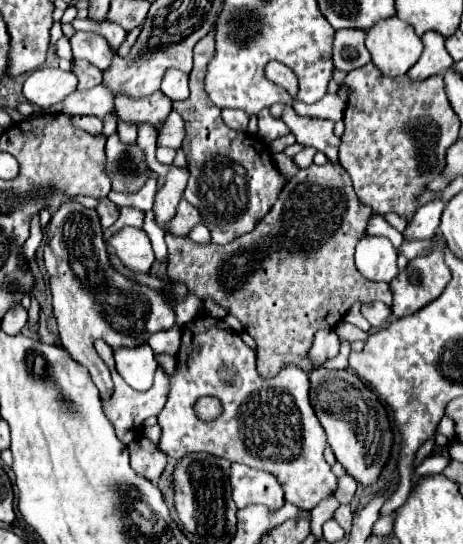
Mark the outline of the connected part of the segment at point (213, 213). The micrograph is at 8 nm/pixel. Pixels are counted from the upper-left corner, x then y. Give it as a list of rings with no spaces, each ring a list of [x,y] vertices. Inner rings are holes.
[[[214,32],[196,42],[194,70],[190,72],[190,96],[182,102],[174,102],[174,110],[178,110],[186,122],[182,150],[186,152],[190,180],[184,190],[184,200],[200,210],[202,222],[210,230],[210,242],[228,244],[256,228],[256,222],[260,222],[278,200],[286,180],[274,166],[270,148],[260,138],[248,138],[248,134],[228,128],[220,118],[220,108],[212,106],[212,100],[204,90],[204,74],[212,54]]]

